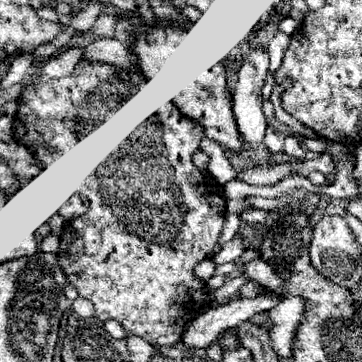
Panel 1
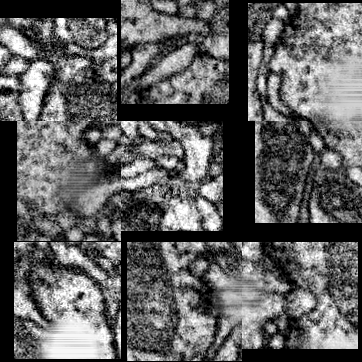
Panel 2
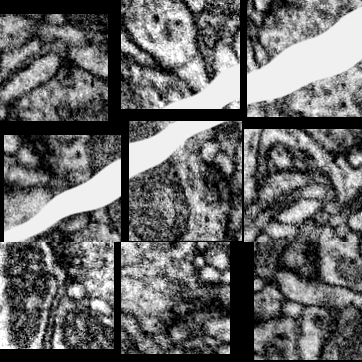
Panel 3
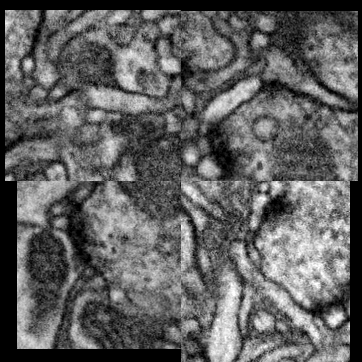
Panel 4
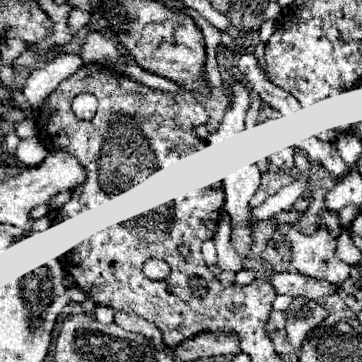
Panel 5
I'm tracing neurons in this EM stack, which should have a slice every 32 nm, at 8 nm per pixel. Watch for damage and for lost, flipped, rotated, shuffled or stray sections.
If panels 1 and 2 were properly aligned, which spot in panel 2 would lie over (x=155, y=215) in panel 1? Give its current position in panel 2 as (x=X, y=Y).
(x=148, y=322)

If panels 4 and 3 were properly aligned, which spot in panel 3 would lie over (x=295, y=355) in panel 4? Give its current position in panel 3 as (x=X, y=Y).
(x=317, y=196)

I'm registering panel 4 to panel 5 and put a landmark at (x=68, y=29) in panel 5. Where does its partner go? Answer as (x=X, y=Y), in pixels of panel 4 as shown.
(x=249, y=53)

